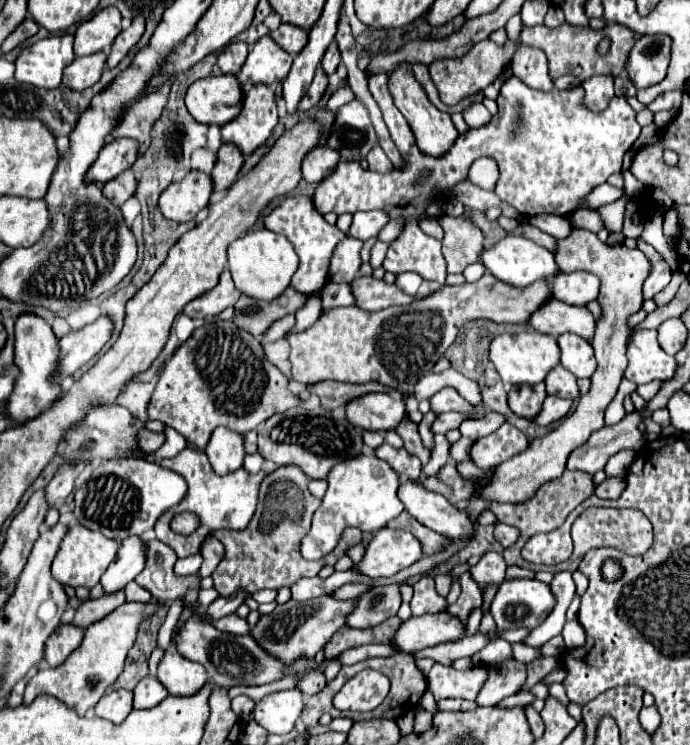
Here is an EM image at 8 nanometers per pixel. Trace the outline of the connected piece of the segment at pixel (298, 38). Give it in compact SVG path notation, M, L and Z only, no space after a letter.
M280 25L276 31L270 33L270 37L290 55L298 55L300 49L304 49L306 41L308 41L308 33L300 27L292 27L292 25Z

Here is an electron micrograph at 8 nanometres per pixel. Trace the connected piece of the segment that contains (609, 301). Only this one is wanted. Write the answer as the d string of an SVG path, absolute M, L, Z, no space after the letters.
M572 229L570 237L558 241L558 253L556 253L556 263L560 271L572 273L572 271L588 271L600 279L600 295L596 301L600 303L602 315L596 321L596 335L592 339L592 347L596 353L598 369L592 375L592 387L586 395L580 397L576 411L566 417L554 431L536 437L530 441L530 445L520 453L514 455L512 459L504 461L500 467L496 467L494 481L486 485L480 491L480 497L474 495L466 507L468 517L472 519L472 525L478 523L478 517L490 509L490 503L526 503L532 499L538 491L540 485L546 481L552 481L560 477L566 469L566 459L568 455L582 447L590 435L598 429L604 427L604 409L612 401L612 397L618 391L618 385L624 377L628 359L626 359L626 341L630 335L628 329L628 317L642 307L642 283L652 271L652 263L648 263L648 257L640 249L628 249L624 245L608 247L602 243L592 231L586 229Z

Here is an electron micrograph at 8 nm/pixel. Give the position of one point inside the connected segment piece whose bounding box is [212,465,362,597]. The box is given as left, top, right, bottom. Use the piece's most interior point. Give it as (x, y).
(266, 555)

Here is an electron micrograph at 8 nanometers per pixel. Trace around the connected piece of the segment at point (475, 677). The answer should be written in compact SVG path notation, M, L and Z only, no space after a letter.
M436 663L428 675L428 689L434 693L434 699L476 699L478 691L486 681L486 667L472 667L468 671L456 671Z

